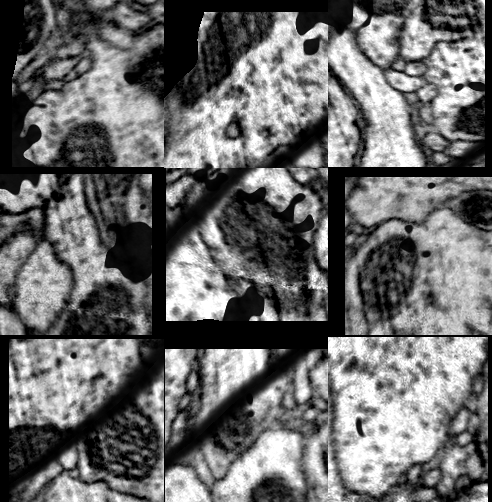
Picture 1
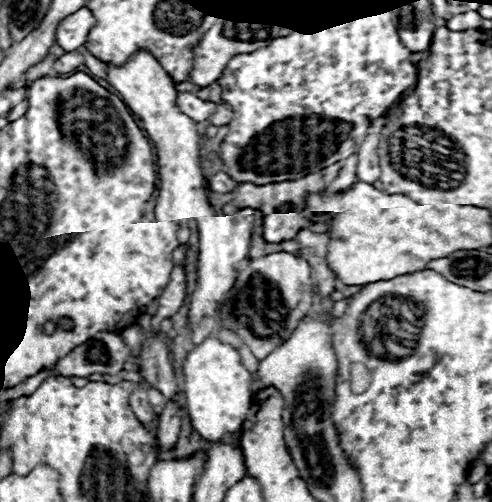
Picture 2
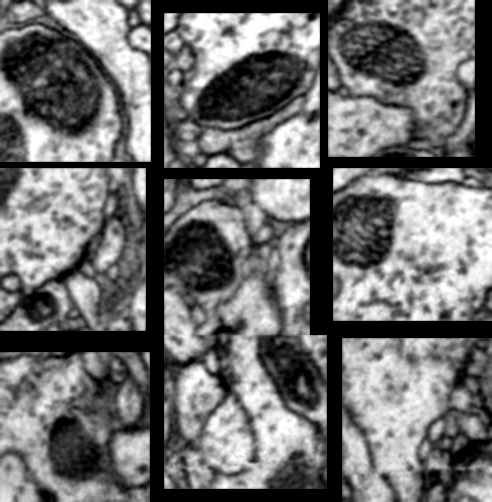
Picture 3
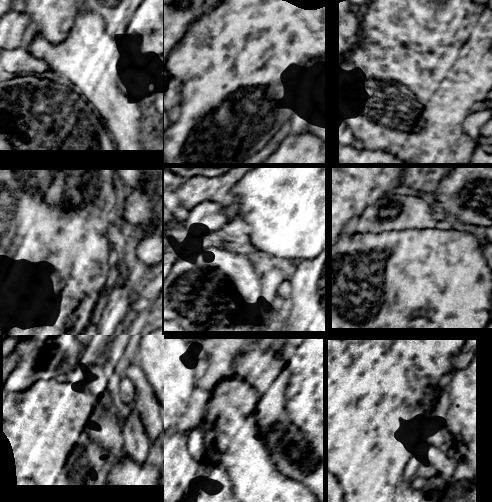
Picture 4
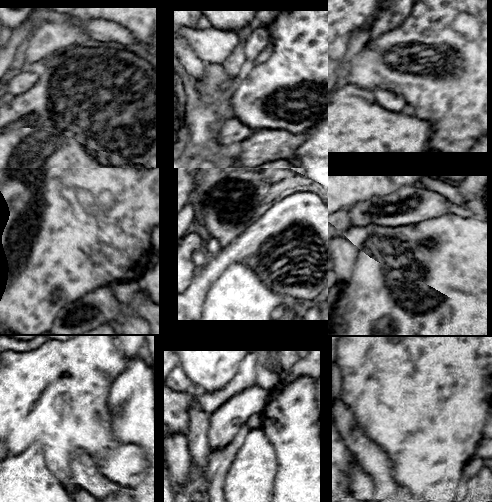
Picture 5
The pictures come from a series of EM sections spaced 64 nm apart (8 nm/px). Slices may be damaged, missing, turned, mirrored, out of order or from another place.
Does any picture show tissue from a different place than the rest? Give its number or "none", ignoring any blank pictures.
none

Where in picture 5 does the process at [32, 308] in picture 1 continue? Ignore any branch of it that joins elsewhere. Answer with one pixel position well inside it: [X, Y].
[250, 482]

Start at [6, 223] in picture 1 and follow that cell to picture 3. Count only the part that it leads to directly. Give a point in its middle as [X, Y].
[135, 454]

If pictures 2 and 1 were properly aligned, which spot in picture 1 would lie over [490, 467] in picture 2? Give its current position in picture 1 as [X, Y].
[472, 420]

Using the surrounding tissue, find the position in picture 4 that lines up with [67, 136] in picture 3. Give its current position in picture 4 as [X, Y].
[64, 203]

